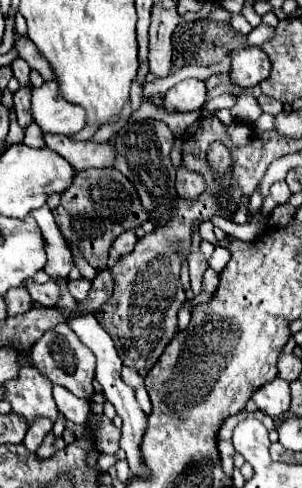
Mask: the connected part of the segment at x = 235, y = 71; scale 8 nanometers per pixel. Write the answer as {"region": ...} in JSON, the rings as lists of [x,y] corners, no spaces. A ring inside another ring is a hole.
{"region":[[[245,47],[233,53],[231,81],[241,87],[255,87],[271,73],[271,59],[259,47]]]}

